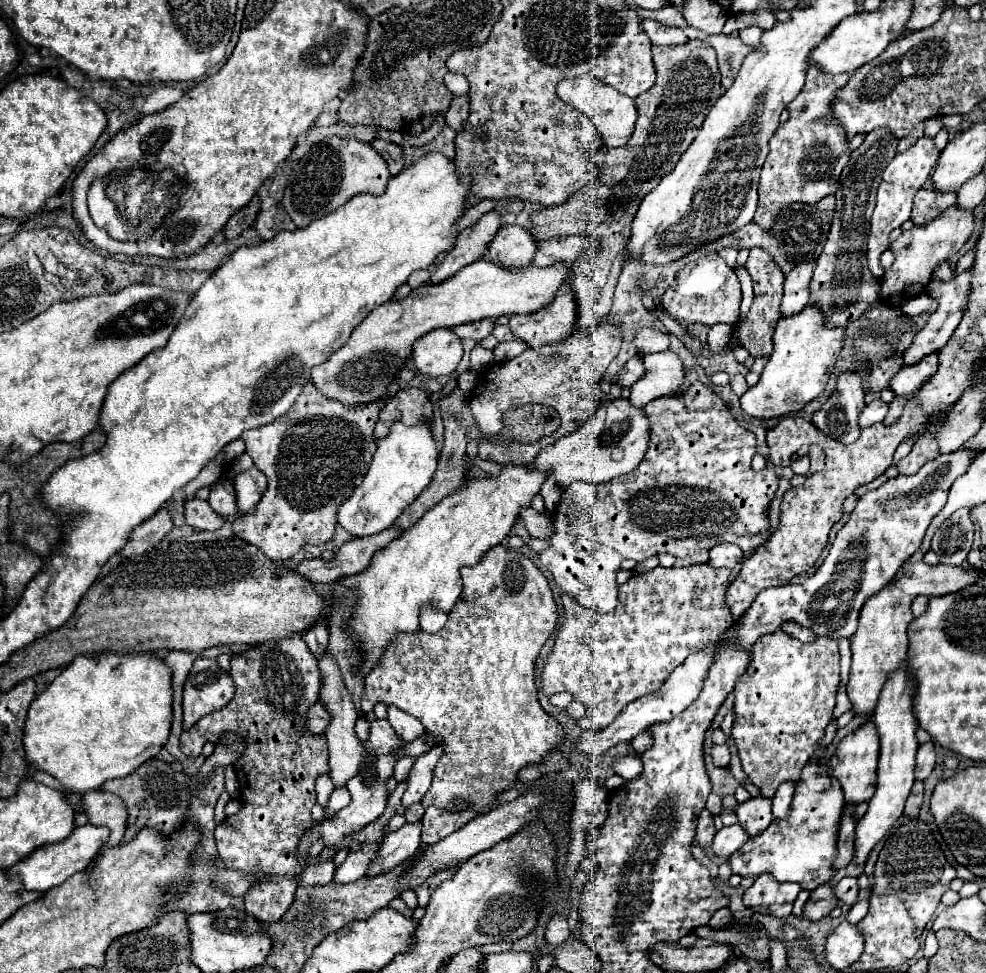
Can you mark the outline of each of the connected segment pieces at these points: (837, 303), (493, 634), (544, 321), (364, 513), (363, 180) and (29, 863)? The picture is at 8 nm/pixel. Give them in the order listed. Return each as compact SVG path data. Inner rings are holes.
M876 128L872 130L866 140L862 142L862 146L858 150L852 152L852 158L846 166L846 170L842 172L840 178L840 186L836 190L836 214L834 214L834 222L824 246L824 252L818 256L818 264L812 276L812 284L810 284L810 300L812 302L820 302L820 306L824 308L824 316L828 316L828 324L832 324L830 328L848 324L858 320L866 310L874 308L880 304L880 282L872 276L872 272L868 270L868 262L866 262L866 244L868 244L868 228L870 228L870 216L874 210L874 200L876 200L876 190L878 184L882 180L882 172L888 166L888 162L898 154L898 138L888 130L888 128Z
M502 544L498 546L492 546L484 558L480 558L478 564L474 566L464 566L460 568L460 578L462 578L462 596L460 600L454 604L454 608L448 612L448 622L446 626L436 632L436 634L428 634L424 630L420 630L416 636L400 636L400 640L396 640L396 644L392 644L392 648L388 648L388 652L394 652L394 660L388 662L388 652L384 652L384 656L380 658L380 664L376 664L376 668L372 668L372 672L368 672L368 676L364 676L364 690L362 690L362 700L360 700L360 706L362 706L362 712L368 714L372 712L374 704L376 702L384 702L384 704L394 704L398 706L400 710L412 714L414 718L418 718L426 732L434 734L440 744L446 746L444 750L444 756L438 760L434 772L432 772L432 788L426 792L426 796L422 798L422 804L424 806L438 806L438 808L446 808L450 802L458 800L458 798L464 798L466 802L470 802L470 808L476 808L478 812L488 812L494 808L494 796L504 792L518 776L518 772L526 766L532 766L536 762L542 762L544 756L548 756L548 752L562 740L564 736L564 730L562 726L552 718L548 716L542 706L538 704L538 698L536 698L536 686L534 686L534 662L540 654L540 648L544 646L544 642L550 638L550 632L556 628L556 618L558 618L558 612L556 612L556 602L552 598L552 590L548 586L548 580L546 576L536 568L536 564L522 552L518 550L510 550L510 548L504 548Z
M566 284L556 292L556 300L540 312L516 314L510 318L510 328L516 338L524 340L530 348L540 348L548 342L566 340L578 318L578 304L572 288Z
M394 422L390 434L378 442L362 484L348 500L344 500L344 504L340 504L338 524L354 538L370 536L392 526L404 508L410 506L412 500L416 500L416 496L430 484L436 472L436 458L434 436L428 426L404 426L402 422Z
M326 138L318 144L312 144L310 146L310 152L304 154L292 168L292 174L288 178L288 184L284 188L284 198L282 198L282 206L284 210L290 214L290 218L294 220L294 224L298 228L306 228L312 220L316 218L322 218L326 214L330 214L334 208L346 204L352 196L356 194L362 194L362 192L370 192L374 196L382 194L386 190L386 184L388 184L388 178L390 178L390 172L388 172L388 166L384 162L384 158L372 148L370 142L364 142L364 140L356 140L356 138Z
M84 824L78 826L70 838L66 838L60 844L48 844L48 848L40 848L36 850L32 856L28 856L26 860L18 862L16 866L8 868L8 878L10 876L18 876L20 880L24 878L24 888L26 890L36 890L36 892L46 892L54 886L60 886L64 880L68 880L70 876L74 876L76 872L82 872L88 868L88 864L96 858L96 854L102 852L104 844L108 842L108 828L104 826L94 826L94 824Z

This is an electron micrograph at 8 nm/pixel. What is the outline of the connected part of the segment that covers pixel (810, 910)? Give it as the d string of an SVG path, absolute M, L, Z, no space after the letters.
M820 886L812 892L810 900L806 902L804 906L804 918L816 922L816 920L822 920L824 916L828 916L838 904L838 898L834 894L834 890L830 886Z

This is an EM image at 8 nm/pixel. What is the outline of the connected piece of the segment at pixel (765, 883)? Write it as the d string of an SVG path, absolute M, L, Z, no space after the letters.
M766 872L764 876L758 876L754 884L744 892L744 904L754 912L770 914L784 920L790 916L792 904L800 890L800 884L780 884Z

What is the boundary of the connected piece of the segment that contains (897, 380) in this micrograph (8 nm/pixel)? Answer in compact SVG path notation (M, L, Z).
M928 354L920 362L912 364L912 366L904 366L900 372L896 372L896 376L892 378L892 384L888 384L888 386L894 394L912 396L932 376L932 372L936 372L936 368L938 368L938 356Z

